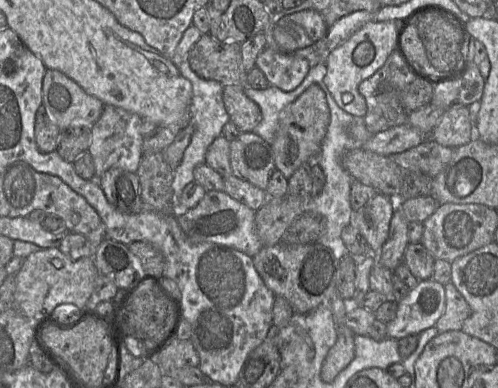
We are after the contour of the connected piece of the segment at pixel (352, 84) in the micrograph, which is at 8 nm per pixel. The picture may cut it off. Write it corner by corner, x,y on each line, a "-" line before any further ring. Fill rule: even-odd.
396,20
370,21
329,54
323,81
337,105
345,112
360,118
366,115
367,104
358,90
359,84
379,70
393,49
396,50
399,27

